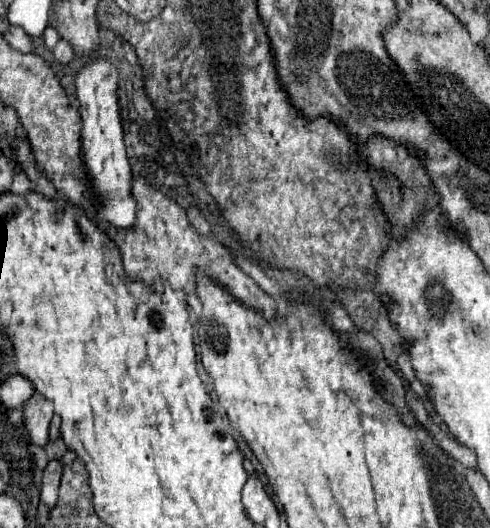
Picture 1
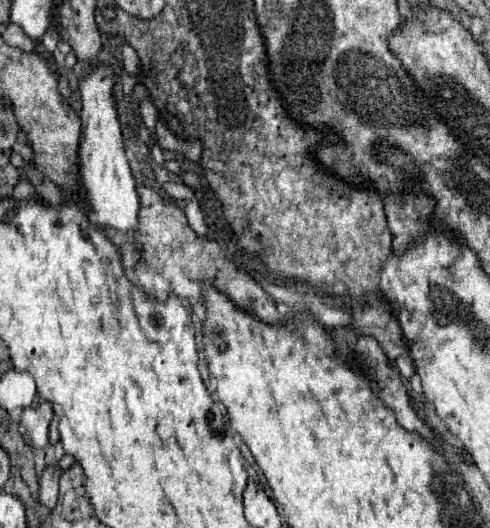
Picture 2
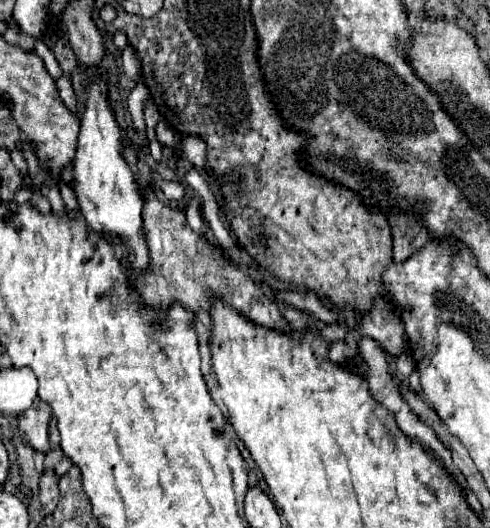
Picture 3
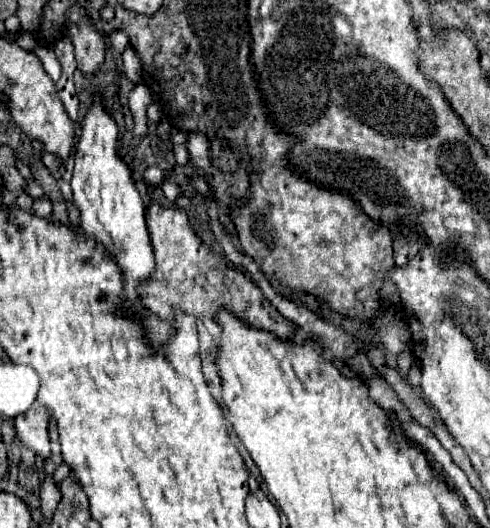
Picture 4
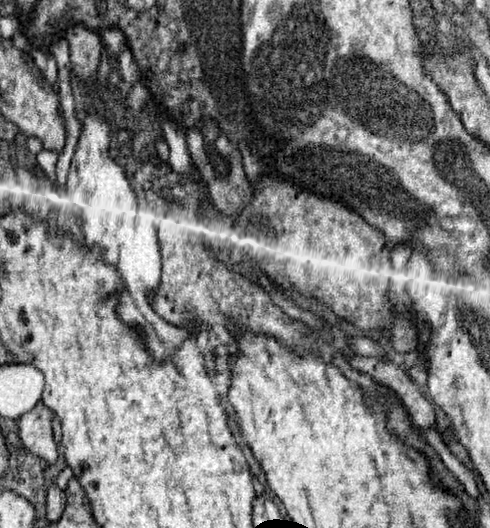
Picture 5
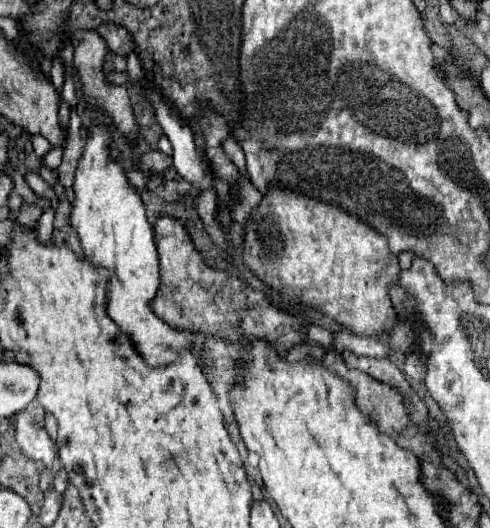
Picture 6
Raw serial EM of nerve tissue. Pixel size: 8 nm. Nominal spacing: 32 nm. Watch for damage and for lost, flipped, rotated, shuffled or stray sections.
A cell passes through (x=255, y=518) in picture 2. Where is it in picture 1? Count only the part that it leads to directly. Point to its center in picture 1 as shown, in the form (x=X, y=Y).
(x=260, y=510)

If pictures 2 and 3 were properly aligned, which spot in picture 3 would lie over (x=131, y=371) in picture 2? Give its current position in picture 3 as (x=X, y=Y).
(x=131, y=371)

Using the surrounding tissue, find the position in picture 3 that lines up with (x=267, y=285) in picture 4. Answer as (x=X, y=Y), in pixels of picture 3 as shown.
(x=267, y=285)

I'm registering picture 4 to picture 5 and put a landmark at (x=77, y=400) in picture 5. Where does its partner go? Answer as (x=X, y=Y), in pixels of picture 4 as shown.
(x=73, y=399)

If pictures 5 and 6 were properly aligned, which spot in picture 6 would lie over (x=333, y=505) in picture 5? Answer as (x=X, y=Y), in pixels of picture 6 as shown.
(x=329, y=504)

